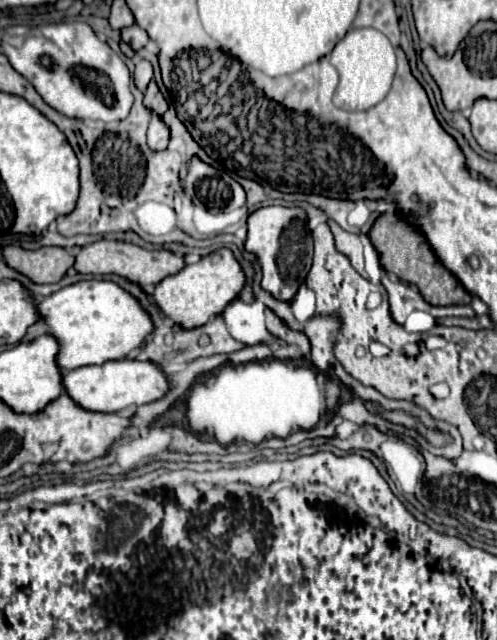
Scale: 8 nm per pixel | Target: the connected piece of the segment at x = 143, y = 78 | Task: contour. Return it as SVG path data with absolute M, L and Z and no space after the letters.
M139 60L137 66L135 66L135 72L133 72L135 86L137 86L141 92L145 92L147 84L151 82L151 78L153 78L153 68L151 68L151 64L149 64L147 60Z

